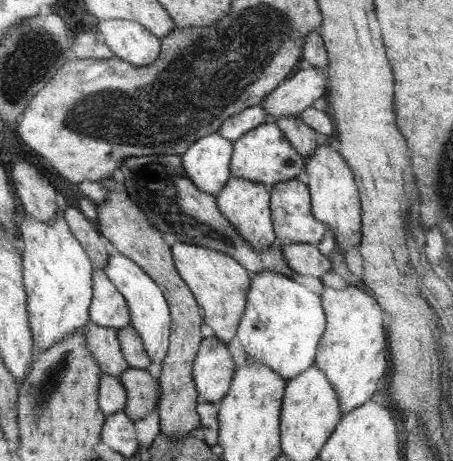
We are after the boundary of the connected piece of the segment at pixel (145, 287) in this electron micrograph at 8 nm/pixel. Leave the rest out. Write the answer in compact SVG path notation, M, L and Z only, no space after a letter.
M108 245L109 260L106 262L106 268L103 272L114 283L116 290L126 300L130 310L130 322L132 328L141 336L146 354L150 359L150 368L147 372L158 379L160 370L162 371L163 360L166 358L169 347L169 336L171 333L171 314L168 302L162 293L161 288L143 272L134 261L120 255L111 245Z

